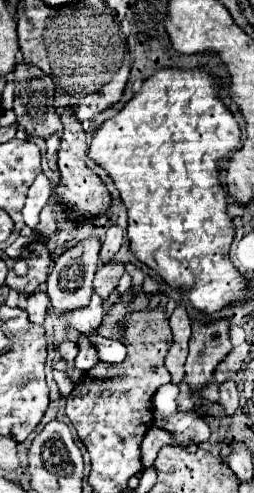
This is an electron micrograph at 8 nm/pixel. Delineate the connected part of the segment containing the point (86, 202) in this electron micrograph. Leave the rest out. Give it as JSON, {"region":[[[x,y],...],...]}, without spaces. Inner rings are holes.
{"region":[[[70,107],[64,109],[60,119],[62,119],[62,125],[64,125],[64,131],[62,131],[62,137],[60,137],[60,151],[58,151],[58,169],[60,169],[62,177],[60,177],[60,183],[54,191],[54,195],[56,195],[58,203],[68,207],[70,219],[84,221],[88,217],[106,213],[112,197],[110,197],[104,181],[88,167],[88,161],[86,161],[88,159],[88,135],[82,129],[82,123],[74,117]]]}

